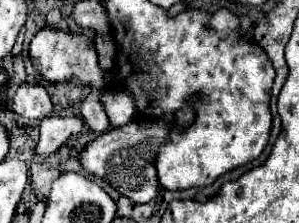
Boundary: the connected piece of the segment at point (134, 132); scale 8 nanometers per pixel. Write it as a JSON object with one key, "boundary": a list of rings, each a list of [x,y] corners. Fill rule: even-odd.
{"boundary":[[[132,121],[124,127],[116,127],[98,135],[78,153],[78,161],[88,175],[96,175],[104,179],[114,189],[118,189],[118,193],[132,199],[134,203],[148,203],[158,195],[158,177],[156,177],[154,157],[158,147],[166,141],[168,131],[170,127],[164,125],[162,121],[152,125],[148,121],[146,125],[144,121]]]}

